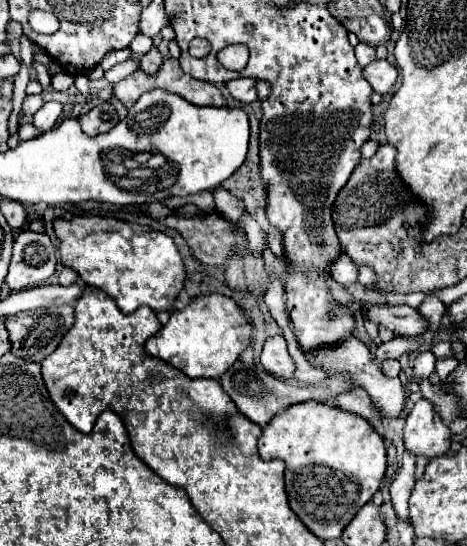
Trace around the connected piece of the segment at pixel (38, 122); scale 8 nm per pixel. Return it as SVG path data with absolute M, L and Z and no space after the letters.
M46 102L36 114L34 114L34 128L38 128L40 132L48 132L56 126L58 116L62 114L62 104L60 102Z

